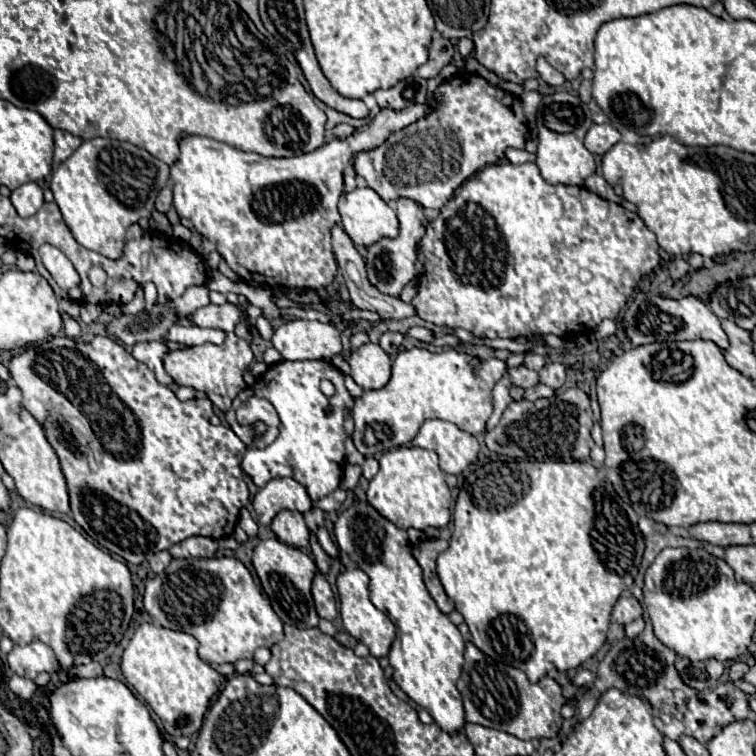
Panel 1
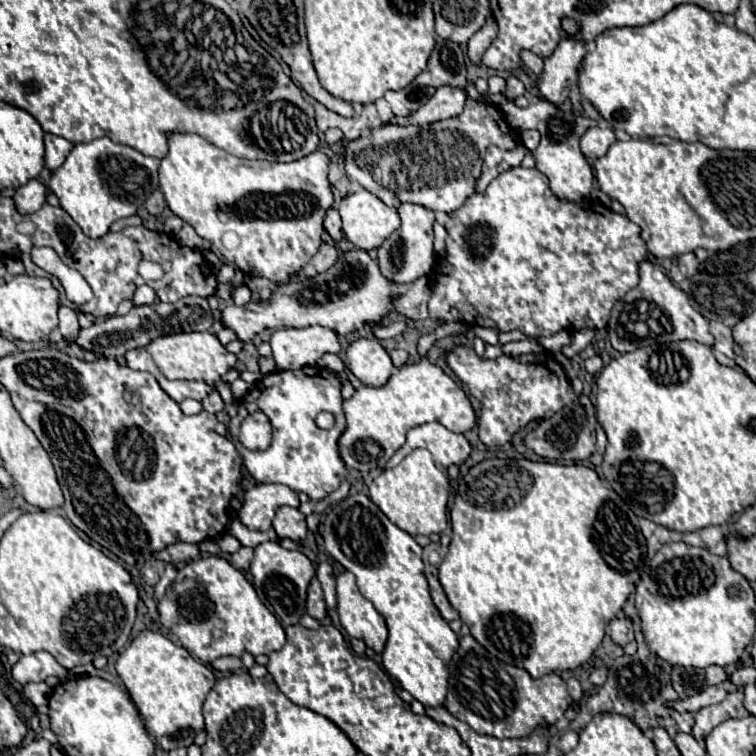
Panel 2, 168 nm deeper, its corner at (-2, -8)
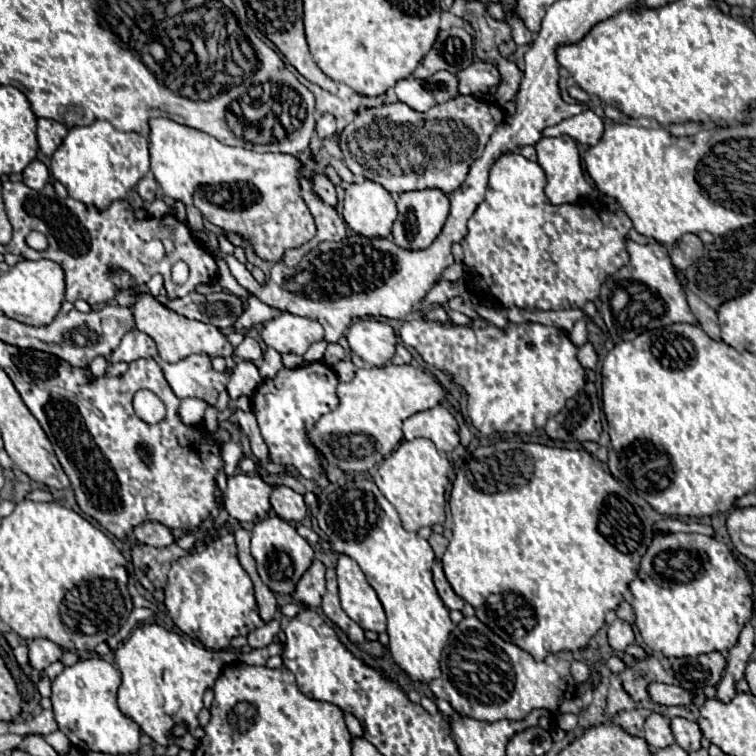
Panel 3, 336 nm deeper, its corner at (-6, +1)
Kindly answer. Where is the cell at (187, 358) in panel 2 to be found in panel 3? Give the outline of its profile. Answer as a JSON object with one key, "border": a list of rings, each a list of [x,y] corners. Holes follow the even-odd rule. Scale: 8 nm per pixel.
{"border":[[[140,292],[136,294],[136,302],[132,304],[132,310],[134,310],[134,324],[138,330],[146,332],[158,346],[158,352],[160,356],[166,360],[166,362],[178,362],[190,354],[208,354],[208,356],[232,356],[234,354],[234,348],[232,344],[226,340],[226,336],[214,328],[212,324],[204,324],[204,322],[198,322],[198,320],[188,320],[180,314],[176,314],[174,310],[166,308],[164,304],[160,304],[152,294],[148,292]]]}

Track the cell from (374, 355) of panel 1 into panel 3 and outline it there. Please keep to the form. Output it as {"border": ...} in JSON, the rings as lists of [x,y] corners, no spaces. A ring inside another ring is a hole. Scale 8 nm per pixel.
{"border":[[[376,318],[358,320],[354,326],[350,326],[346,338],[352,352],[372,366],[382,366],[394,356],[396,334],[392,326],[378,322]]]}

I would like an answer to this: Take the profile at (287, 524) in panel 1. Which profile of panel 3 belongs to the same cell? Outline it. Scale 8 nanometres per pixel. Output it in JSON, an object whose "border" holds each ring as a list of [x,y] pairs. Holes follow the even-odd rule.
{"border":[[[276,486],[270,494],[270,504],[274,512],[288,522],[300,522],[306,516],[304,498],[288,486]]]}

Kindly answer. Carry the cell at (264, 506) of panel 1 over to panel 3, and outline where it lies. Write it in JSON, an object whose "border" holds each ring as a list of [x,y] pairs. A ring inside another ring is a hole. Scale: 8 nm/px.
{"border":[[[238,474],[228,476],[224,492],[224,508],[238,522],[258,522],[270,512],[270,492],[274,486],[268,486],[260,476]]]}

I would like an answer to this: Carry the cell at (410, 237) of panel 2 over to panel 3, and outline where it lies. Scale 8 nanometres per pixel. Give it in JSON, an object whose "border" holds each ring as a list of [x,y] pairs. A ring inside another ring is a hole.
{"border":[[[438,188],[402,192],[398,198],[398,218],[392,228],[394,242],[402,244],[402,248],[428,248],[440,234],[442,226],[446,224],[448,210],[450,210],[450,200]]]}

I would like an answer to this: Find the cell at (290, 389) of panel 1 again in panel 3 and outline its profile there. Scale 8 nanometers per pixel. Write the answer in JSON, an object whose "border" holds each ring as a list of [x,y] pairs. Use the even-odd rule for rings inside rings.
{"border":[[[322,362],[300,368],[282,368],[276,378],[264,380],[264,384],[252,396],[252,404],[258,404],[258,426],[262,438],[270,450],[270,460],[288,468],[296,468],[304,478],[316,480],[322,472],[318,462],[318,452],[310,448],[306,432],[316,424],[316,420],[338,406],[338,396],[334,388],[338,386],[338,376],[332,368]]]}

